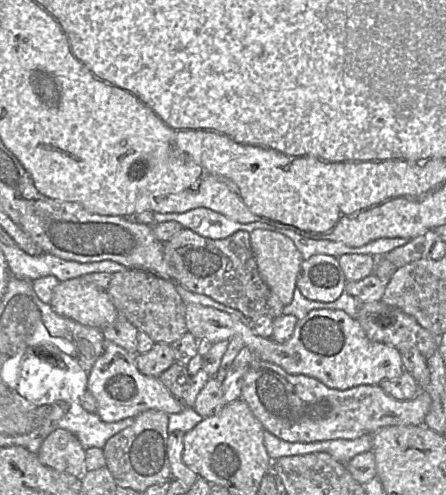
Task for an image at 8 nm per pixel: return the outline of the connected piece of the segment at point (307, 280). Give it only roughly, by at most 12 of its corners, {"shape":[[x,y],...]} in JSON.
{"shape":[[338,258],[303,261],[296,288],[333,302],[346,283]]}

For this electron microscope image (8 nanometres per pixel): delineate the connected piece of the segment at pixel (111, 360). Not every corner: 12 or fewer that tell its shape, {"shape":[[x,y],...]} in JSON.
{"shape":[[105,341],[87,391],[103,422],[186,407]]}

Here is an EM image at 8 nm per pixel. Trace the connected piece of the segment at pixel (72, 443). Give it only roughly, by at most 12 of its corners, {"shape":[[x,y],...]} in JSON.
{"shape":[[65,429],[50,433],[36,452],[41,464],[82,477],[86,450]]}

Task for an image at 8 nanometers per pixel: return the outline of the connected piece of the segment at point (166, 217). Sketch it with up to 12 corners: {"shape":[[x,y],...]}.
{"shape":[[208,208],[156,213],[154,223],[176,221],[200,236],[223,239],[237,231],[269,230],[239,223]]}

